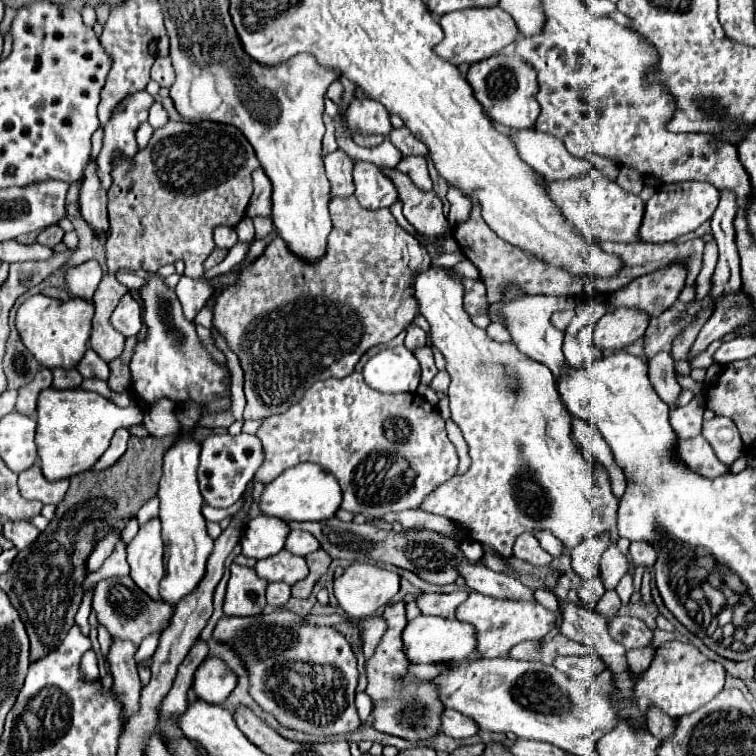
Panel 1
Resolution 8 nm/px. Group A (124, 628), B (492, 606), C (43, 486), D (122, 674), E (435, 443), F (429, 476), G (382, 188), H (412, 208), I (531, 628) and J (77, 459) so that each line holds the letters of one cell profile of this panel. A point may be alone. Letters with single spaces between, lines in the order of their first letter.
A
B I
C
D
E F
G
H
J

